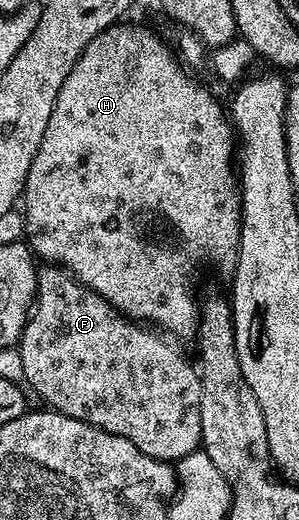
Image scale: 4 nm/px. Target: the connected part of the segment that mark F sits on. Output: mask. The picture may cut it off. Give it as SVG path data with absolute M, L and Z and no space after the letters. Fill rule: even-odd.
M45 264L38 269L37 297L33 300L33 308L29 311L29 319L23 328L19 343L21 359L23 360L24 385L30 391L33 389L45 401L45 404L48 404L57 413L66 414L75 420L83 420L100 430L123 436L123 440L131 440L131 444L135 444L135 448L139 448L139 452L157 458L160 462L170 464L186 458L189 454L194 454L201 446L201 376L198 367L194 363L192 366L188 356L176 345L180 346L176 341L166 337L164 333L158 332L140 321L125 317L107 299L96 294L94 290L87 289L84 284L77 281L68 270L56 264Z

